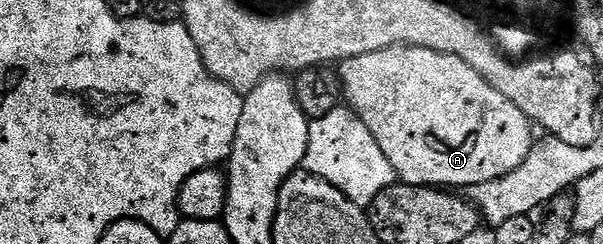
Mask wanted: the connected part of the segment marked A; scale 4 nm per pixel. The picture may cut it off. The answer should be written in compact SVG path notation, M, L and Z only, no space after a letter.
M391 46L378 52L345 58L338 73L342 98L356 115L370 128L370 136L378 140L382 156L390 160L397 179L409 186L437 188L467 188L490 180L498 180L518 164L528 159L534 145L533 123L518 112L502 92L490 88L486 80L470 64L442 52L421 46Z

